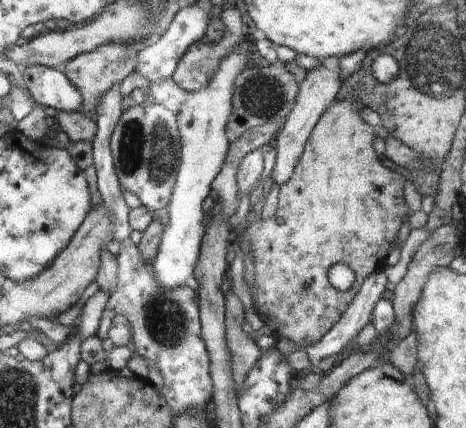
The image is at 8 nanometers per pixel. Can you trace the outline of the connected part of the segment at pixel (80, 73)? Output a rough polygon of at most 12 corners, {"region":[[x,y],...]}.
{"region":[[109,42],[65,63],[91,116],[147,42]]}

